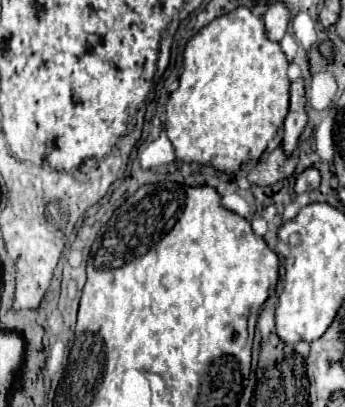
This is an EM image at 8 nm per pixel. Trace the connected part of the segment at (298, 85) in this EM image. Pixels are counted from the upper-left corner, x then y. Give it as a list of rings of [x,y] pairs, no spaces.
[[[304,78],[292,82],[290,88],[290,110],[284,120],[284,152],[292,154],[298,146],[298,138],[306,126],[306,94],[304,94]]]

